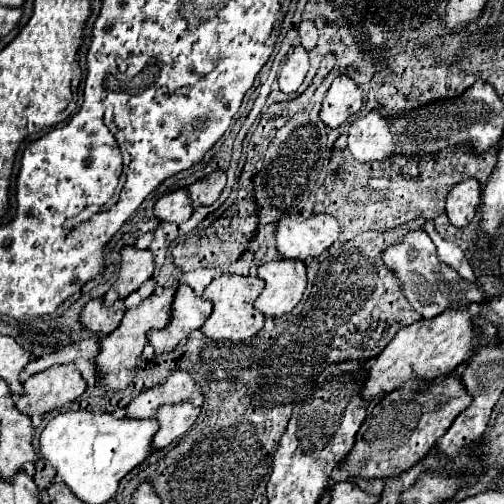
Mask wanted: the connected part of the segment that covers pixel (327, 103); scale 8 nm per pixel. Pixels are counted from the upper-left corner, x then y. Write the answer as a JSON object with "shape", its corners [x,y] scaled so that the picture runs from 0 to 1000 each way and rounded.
{"shape":[[[673,149],[657,165],[657,177],[645,188],[645,200],[641,200],[633,232],[649,252],[669,256],[692,232],[712,224],[716,212],[720,212],[716,177],[704,169],[704,161],[696,153]]]}

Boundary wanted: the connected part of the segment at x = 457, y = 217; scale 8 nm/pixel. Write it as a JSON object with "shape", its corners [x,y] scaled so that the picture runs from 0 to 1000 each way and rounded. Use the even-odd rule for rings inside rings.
{"shape":[[[927,355],[891,379],[883,423],[903,450],[927,450],[946,419],[954,371],[946,355]]]}

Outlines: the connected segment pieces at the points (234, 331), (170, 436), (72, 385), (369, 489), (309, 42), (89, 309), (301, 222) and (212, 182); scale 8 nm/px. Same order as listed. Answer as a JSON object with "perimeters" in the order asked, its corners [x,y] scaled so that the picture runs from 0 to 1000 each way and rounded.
{"perimeters":[[[[442,542],[438,550],[423,554],[403,581],[403,593],[423,597],[423,621],[399,649],[403,665],[419,673],[454,673],[454,677],[482,677],[502,669],[522,649],[526,637],[526,625],[502,609],[518,577],[522,577],[522,558],[514,550],[478,550],[478,546]]],[[[355,800],[355,804],[323,804],[312,819],[315,855],[304,871],[304,887],[319,891],[343,879],[351,867],[359,867],[395,827],[395,812],[379,800]]],[[[145,720],[105,724],[50,756],[50,784],[34,792],[34,812],[58,827],[89,823],[149,796],[169,772],[173,756]]],[[[702,948],[694,954],[712,962],[712,966],[716,966],[724,978],[732,978],[732,982],[752,982],[752,978],[760,974],[760,954],[756,954],[756,950]]],[[[601,42],[593,50],[593,73],[597,73],[597,89],[617,101],[625,89],[629,89],[629,58],[617,42]]],[[[185,593],[169,605],[169,613],[161,621],[161,645],[169,653],[177,653],[181,661],[216,665],[220,657],[228,657],[236,649],[248,617],[252,617],[252,609],[244,597],[212,609],[212,605],[204,605],[200,593]]],[[[573,427],[554,435],[550,442],[550,494],[565,514],[605,518],[653,494],[673,474],[673,462],[677,462],[677,450],[669,435],[657,427],[617,427],[613,435],[605,435],[601,427]]],[[[423,339],[411,355],[383,363],[375,371],[375,387],[387,407],[423,407],[435,395],[442,371],[446,371],[446,343]]]]}

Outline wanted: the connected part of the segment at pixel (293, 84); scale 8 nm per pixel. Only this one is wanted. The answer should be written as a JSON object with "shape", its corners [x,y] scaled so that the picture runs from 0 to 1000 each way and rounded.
{"shape":[[[581,93],[581,101],[569,109],[569,121],[550,157],[554,177],[562,185],[585,185],[597,173],[597,165],[609,149],[609,137],[613,137],[609,101],[601,93]]]}

